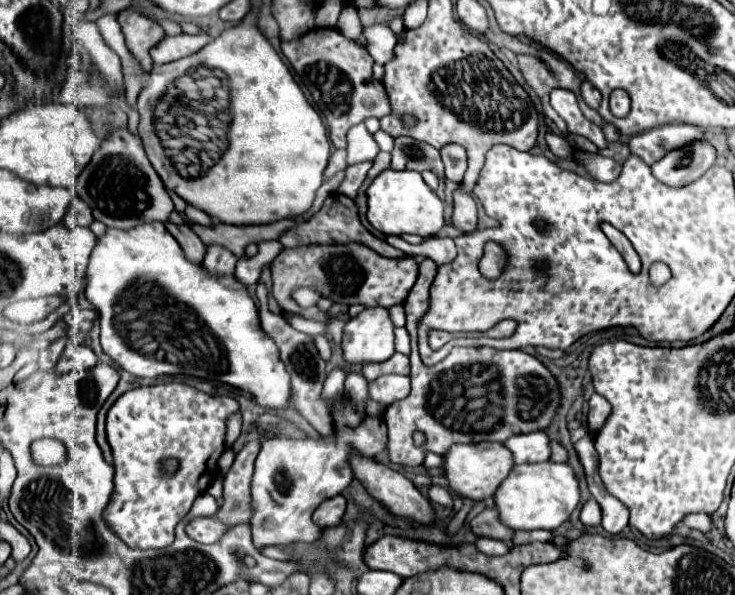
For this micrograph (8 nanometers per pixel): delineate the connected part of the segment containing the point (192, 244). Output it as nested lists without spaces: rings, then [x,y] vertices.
[[[167,221],[165,225],[167,225],[167,231],[169,231],[169,233],[179,241],[179,245],[185,249],[187,259],[193,261],[193,263],[201,263],[203,257],[205,257],[205,249],[207,249],[207,247],[205,247],[203,241],[191,231],[191,227],[189,227],[187,223],[175,225],[175,223],[171,223],[171,221]]]

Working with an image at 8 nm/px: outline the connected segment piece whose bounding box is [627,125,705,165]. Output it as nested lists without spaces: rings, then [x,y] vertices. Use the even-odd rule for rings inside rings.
[[[663,125],[629,139],[629,151],[641,157],[647,165],[657,163],[665,153],[679,149],[681,145],[691,145],[693,141],[705,139],[705,133],[693,125]]]

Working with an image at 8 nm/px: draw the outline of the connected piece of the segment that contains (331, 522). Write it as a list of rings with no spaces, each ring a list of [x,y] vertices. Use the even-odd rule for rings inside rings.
[[[343,495],[323,501],[313,513],[313,523],[317,523],[321,529],[339,525],[343,519],[343,513],[345,513],[345,505],[347,505],[347,501]]]

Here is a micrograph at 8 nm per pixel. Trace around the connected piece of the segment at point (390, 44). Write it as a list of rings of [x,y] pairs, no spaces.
[[[373,25],[365,27],[365,37],[369,39],[369,55],[375,59],[379,65],[387,65],[393,61],[393,49],[395,49],[395,35],[387,25]]]

